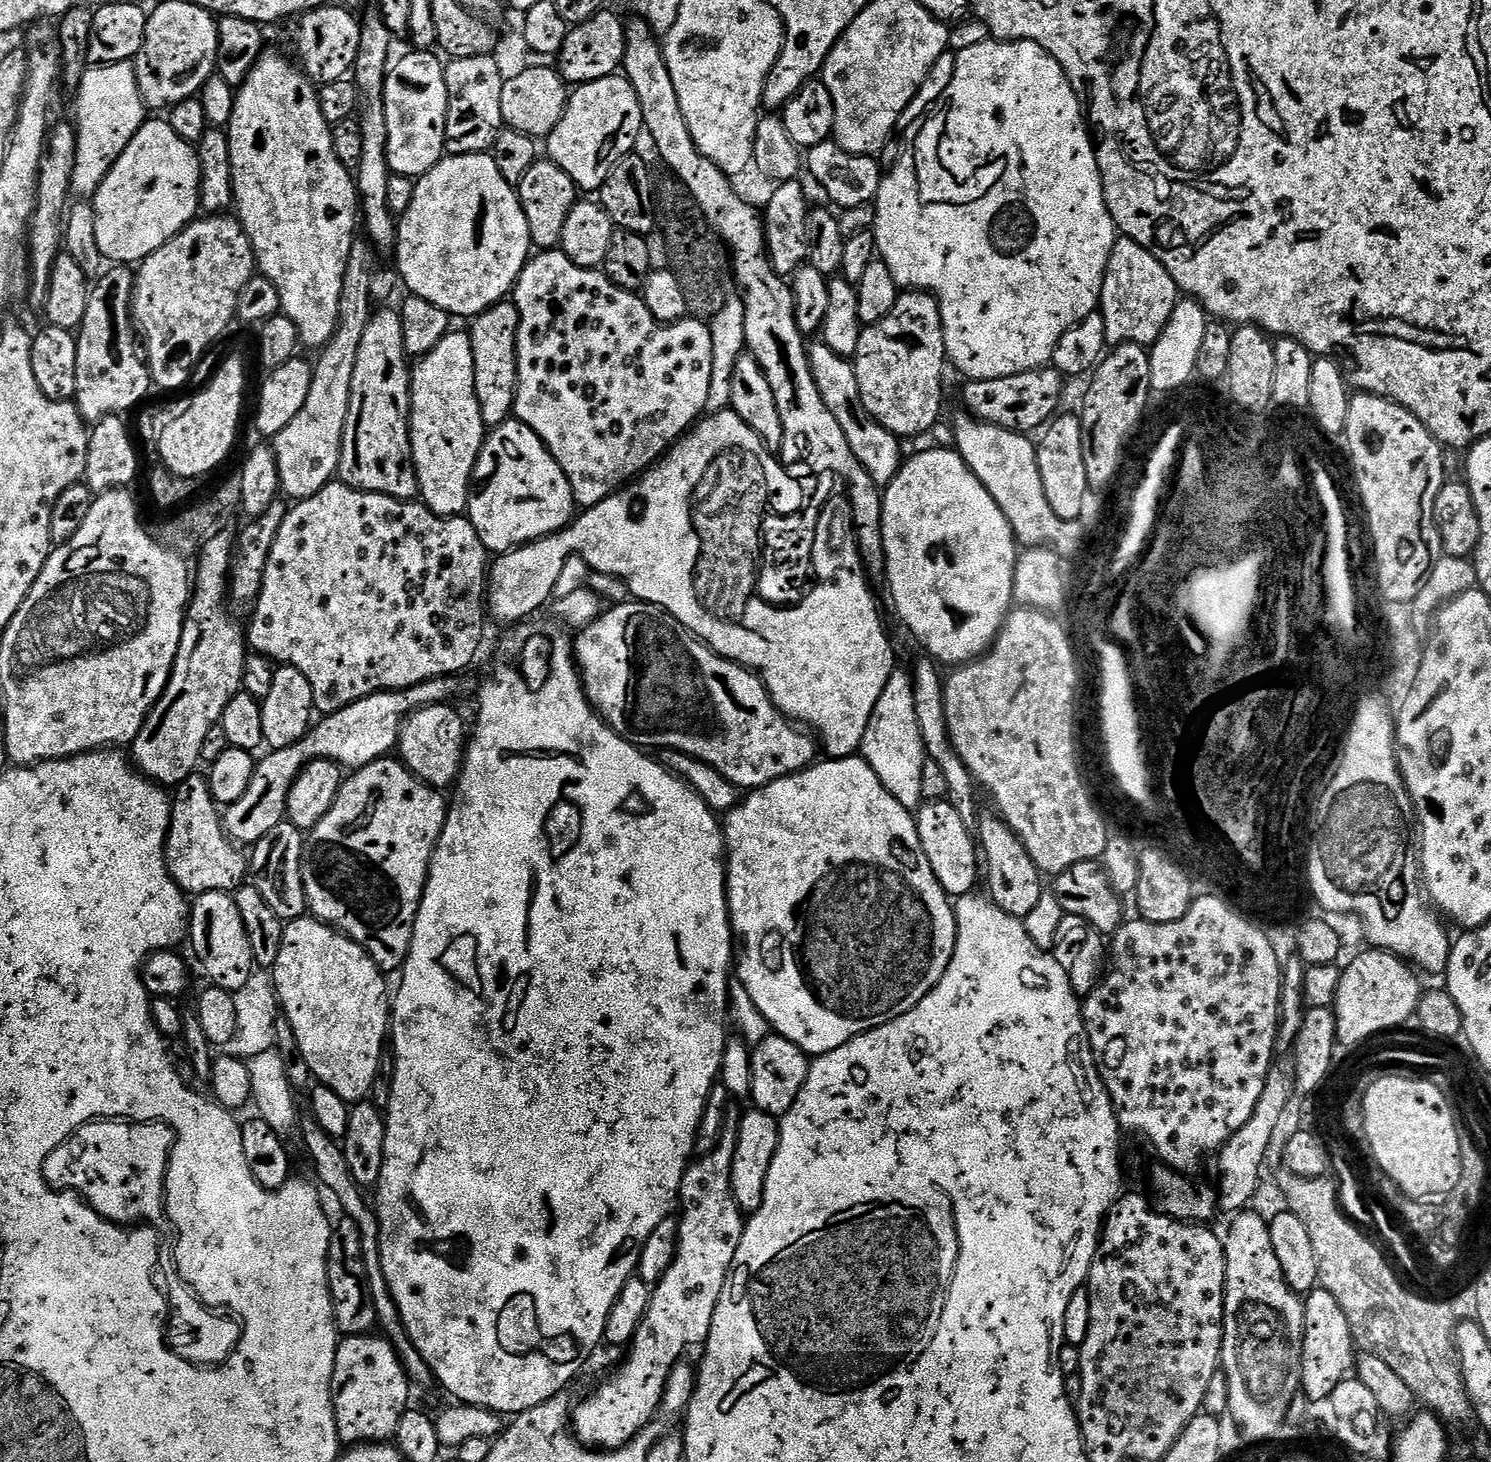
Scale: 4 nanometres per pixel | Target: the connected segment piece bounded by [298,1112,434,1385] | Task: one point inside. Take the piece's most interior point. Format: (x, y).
(328, 1156)

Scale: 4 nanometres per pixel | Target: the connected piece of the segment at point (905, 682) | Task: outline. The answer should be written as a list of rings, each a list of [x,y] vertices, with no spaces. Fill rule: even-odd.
[[[904,666],[897,667],[890,674],[890,682],[886,682],[886,690],[882,690],[882,698],[878,698],[878,706],[874,706],[874,714],[870,718],[870,726],[866,726],[864,741],[860,744],[860,752],[864,761],[878,774],[882,786],[902,802],[909,810],[916,810],[925,803],[923,794],[923,770],[926,753],[922,742],[922,730],[918,730],[918,714],[914,714],[914,686],[912,673]]]

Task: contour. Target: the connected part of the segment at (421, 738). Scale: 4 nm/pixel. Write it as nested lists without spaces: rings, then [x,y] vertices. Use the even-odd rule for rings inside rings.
[[[446,703],[419,708],[404,721],[400,731],[399,759],[419,780],[437,790],[451,789],[464,766],[466,728],[464,732],[464,720],[452,707]]]

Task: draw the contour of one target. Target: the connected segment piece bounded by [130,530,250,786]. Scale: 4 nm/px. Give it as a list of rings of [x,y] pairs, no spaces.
[[[220,530],[202,544],[196,560],[200,561],[194,564],[194,595],[184,613],[182,638],[168,685],[130,745],[133,765],[161,786],[178,786],[199,769],[196,767],[202,764],[204,746],[224,717],[230,698],[242,690],[242,670],[250,645],[245,625],[232,617],[230,607],[229,575],[233,559],[233,534]]]

